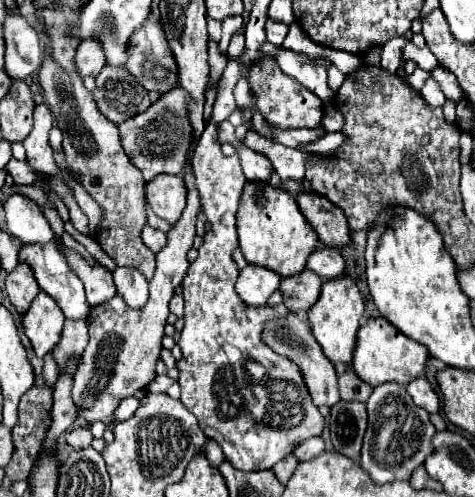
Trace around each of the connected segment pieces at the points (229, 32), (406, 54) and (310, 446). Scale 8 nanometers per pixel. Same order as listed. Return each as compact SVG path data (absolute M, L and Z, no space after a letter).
M242 15L227 17L222 21L222 36L218 44L225 54L232 36L243 28L243 22Z
M407 42L405 44L405 48L402 51L402 63L400 68L403 68L403 64L407 60L412 60L419 66L419 68L423 68L425 72L431 72L431 70L435 70L437 68L437 62L435 62L435 56L427 50L427 48L415 48L415 44L413 42Z
M309 438L309 440L301 442L301 444L293 450L293 454L295 454L295 458L297 458L299 462L303 462L303 460L311 460L311 458L319 456L323 450L325 450L325 444L323 444L321 438Z

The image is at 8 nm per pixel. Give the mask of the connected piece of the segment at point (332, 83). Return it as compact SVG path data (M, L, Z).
M329 66L329 68L327 68L327 84L329 84L329 88L331 88L333 92L343 84L343 78L345 78L345 74L341 74L335 66Z

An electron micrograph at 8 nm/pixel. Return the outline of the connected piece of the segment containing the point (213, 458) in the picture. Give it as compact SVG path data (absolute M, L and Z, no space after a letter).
M207 442L205 456L207 456L207 460L209 460L209 464L211 464L213 468L219 468L219 464L225 460L225 458L223 458L223 452L219 450L219 446L215 446L215 442Z

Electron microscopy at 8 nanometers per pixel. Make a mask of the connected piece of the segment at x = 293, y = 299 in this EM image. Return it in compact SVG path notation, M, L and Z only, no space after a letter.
M303 270L301 274L283 278L279 286L283 294L283 304L291 312L297 312L303 316L313 306L313 302L317 302L321 284L323 284L321 278L311 270Z

